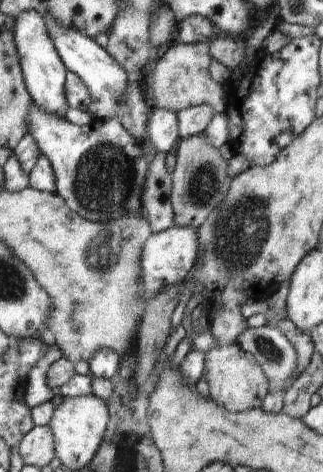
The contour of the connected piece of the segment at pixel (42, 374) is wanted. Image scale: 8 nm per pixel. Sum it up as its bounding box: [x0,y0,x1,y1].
[25,340,63,408]

